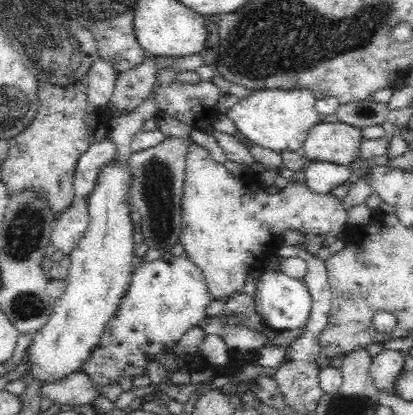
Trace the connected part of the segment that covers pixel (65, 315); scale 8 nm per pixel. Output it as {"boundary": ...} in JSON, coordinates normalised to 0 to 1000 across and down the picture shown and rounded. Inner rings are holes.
{"boundary":[[[271,400],[242,414],[237,424],[237,439],[208,487],[218,513],[218,549],[201,561],[179,602],[162,612],[169,636],[157,670],[160,699],[150,713],[128,723],[111,781],[82,802],[61,853],[68,906],[99,928],[143,925],[145,916],[160,916],[160,908],[196,894],[199,882],[208,880],[225,846],[240,834],[247,805],[257,798],[257,781],[266,778],[283,752],[281,740],[291,728],[291,713],[315,684],[317,663],[327,658],[322,641],[332,624],[320,614],[320,598],[324,598],[320,571],[332,547],[315,537],[310,525],[310,467],[305,467],[305,448],[312,465],[317,424],[310,424],[305,405],[291,405],[291,400]]]}

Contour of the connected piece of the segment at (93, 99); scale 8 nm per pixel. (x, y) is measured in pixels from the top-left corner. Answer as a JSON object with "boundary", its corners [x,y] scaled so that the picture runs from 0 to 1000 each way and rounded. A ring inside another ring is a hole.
{"boundary":[[[240,137],[228,142],[206,186],[208,241],[215,251],[254,263],[271,231],[283,183],[259,145]]]}

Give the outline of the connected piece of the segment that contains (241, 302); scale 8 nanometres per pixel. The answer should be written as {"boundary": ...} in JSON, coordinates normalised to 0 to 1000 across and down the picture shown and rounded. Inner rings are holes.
{"boundary":[[[574,701],[538,725],[542,742],[528,759],[528,771],[542,790],[567,793],[574,786],[593,786],[600,795],[639,812],[634,839],[671,834],[671,827],[649,812],[649,802],[659,802],[661,795],[637,778],[634,764],[625,761],[615,711]]]}

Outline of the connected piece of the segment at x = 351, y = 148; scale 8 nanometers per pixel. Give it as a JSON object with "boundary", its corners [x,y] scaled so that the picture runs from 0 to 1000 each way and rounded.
{"boundary":[[[765,299],[736,342],[736,369],[753,388],[789,388],[809,395],[852,393],[867,376],[884,335],[877,311],[847,299]]]}

